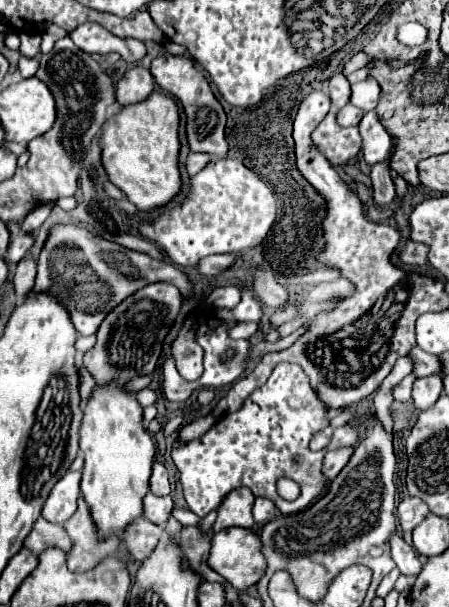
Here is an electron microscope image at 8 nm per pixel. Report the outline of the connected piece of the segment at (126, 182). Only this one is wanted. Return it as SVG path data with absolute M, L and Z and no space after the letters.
M151 92L143 102L123 106L115 112L99 134L103 146L103 168L125 198L139 210L151 210L167 204L181 188L177 156L179 156L179 114L171 96Z

